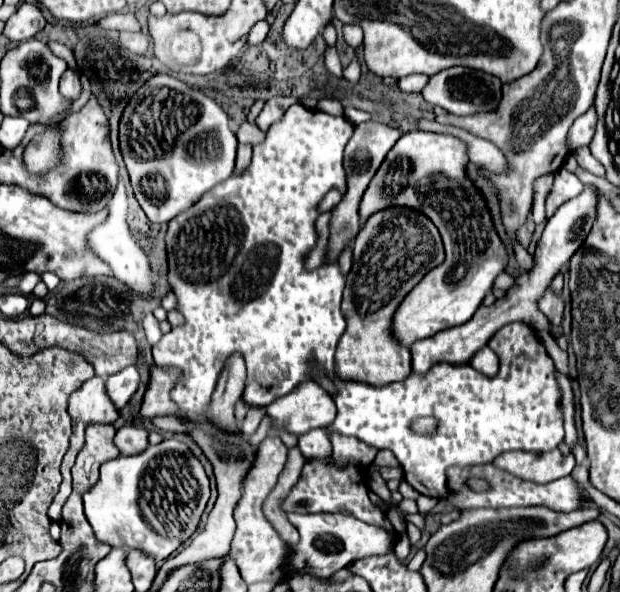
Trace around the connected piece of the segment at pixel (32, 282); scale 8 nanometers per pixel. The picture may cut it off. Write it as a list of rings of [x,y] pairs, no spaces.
[[[28,272],[28,274],[24,274],[24,278],[22,278],[20,286],[18,286],[18,292],[24,294],[24,296],[32,294],[34,286],[40,282],[40,276],[42,276],[42,274],[36,274],[36,272]]]

